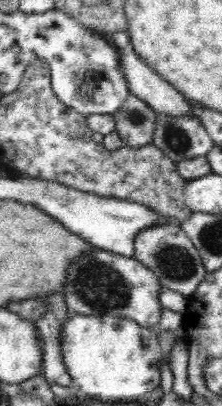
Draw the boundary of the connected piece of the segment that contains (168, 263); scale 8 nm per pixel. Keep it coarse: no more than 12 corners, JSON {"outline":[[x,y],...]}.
{"outline":[[177,222],[134,238],[133,257],[185,297],[206,277]]}

